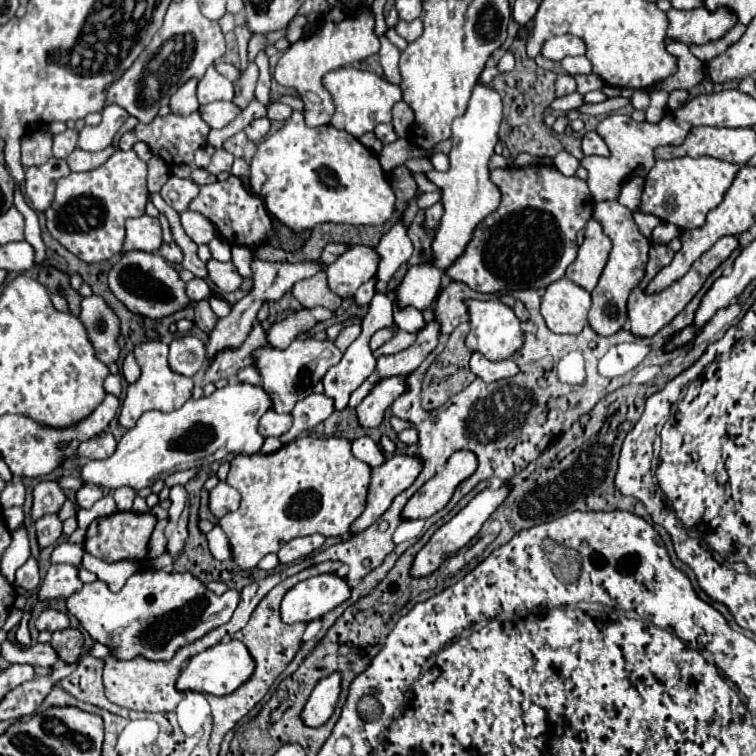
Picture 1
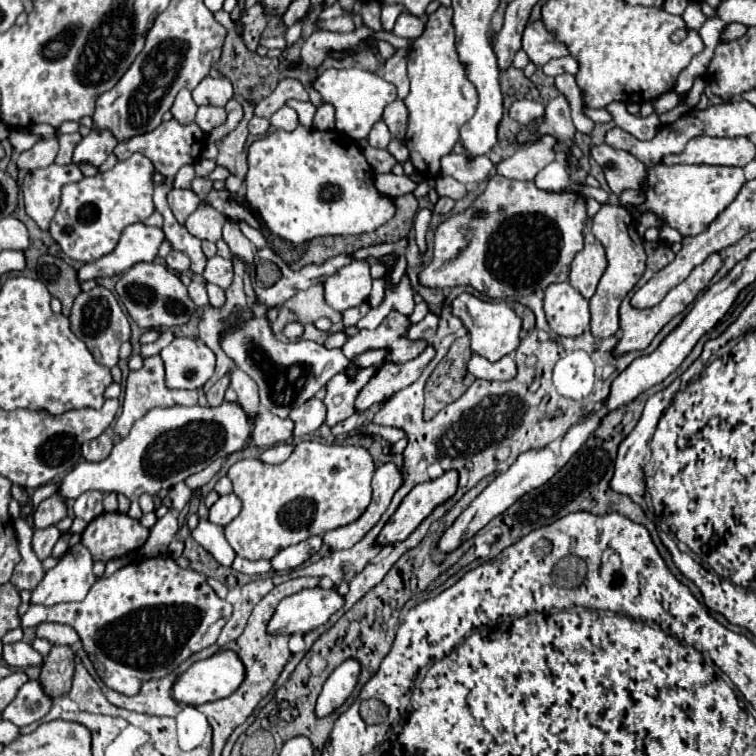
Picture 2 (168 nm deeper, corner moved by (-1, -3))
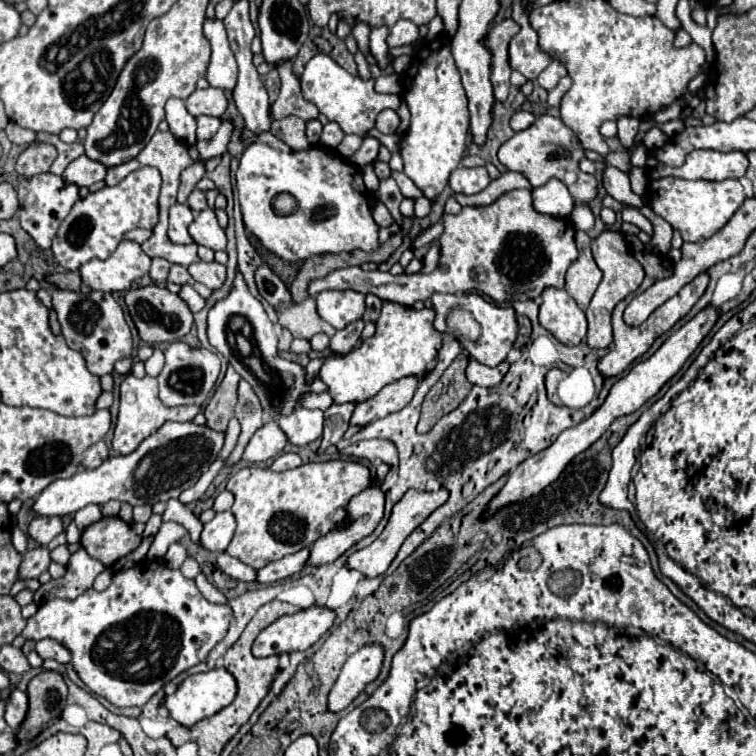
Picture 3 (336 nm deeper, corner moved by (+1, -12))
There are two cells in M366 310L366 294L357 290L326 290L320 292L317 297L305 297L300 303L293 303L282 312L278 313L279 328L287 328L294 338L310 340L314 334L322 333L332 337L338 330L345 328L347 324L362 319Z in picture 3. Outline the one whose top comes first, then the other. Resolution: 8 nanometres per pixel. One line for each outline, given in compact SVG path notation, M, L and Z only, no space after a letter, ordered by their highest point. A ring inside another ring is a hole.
M353 289L326 290L316 297L316 306L321 319L338 331L362 319L366 310L366 294Z
M305 297L300 303L293 303L278 313L279 328L287 328L294 338L310 340L314 334L322 333L332 337L338 332L331 324L321 319L317 312L316 297Z

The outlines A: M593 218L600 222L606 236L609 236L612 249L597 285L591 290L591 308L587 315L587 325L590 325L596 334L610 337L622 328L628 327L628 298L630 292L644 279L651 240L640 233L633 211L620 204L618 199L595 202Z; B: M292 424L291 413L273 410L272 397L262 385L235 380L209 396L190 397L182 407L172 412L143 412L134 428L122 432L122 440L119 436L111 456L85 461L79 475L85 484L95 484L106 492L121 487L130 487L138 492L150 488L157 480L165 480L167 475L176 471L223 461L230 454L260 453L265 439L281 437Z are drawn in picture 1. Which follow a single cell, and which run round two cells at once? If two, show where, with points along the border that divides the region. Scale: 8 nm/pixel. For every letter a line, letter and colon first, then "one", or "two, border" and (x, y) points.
A: one
B: two, border (272, 409), (268, 409), (258, 421), (257, 429), (265, 438)

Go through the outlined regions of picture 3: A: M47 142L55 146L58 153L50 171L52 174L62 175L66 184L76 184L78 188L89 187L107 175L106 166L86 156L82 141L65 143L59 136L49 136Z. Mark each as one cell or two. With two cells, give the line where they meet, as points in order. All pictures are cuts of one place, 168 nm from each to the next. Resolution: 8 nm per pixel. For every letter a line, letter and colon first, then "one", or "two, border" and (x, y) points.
A: two, border (83, 152), (66, 167), (62, 175)

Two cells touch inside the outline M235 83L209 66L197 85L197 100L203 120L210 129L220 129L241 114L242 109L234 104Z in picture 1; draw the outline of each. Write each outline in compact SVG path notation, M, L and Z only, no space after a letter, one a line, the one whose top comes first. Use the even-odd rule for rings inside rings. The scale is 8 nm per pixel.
M215 65L209 66L206 73L199 79L197 85L197 100L199 105L216 101L233 101L235 83L216 71Z
M216 101L199 105L200 115L210 129L220 129L241 114L242 109L234 101Z

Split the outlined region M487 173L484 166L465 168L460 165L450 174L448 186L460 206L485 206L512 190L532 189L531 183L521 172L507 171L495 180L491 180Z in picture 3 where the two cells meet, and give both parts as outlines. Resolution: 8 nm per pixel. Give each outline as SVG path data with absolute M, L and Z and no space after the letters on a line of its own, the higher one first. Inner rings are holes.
M460 165L450 174L448 186L451 187L454 193L465 195L478 194L491 183L491 178L487 173L484 166L465 168L463 165Z
M507 171L504 174L501 173L501 176L495 178L495 180L491 180L487 188L478 194L465 195L453 193L453 196L462 207L476 207L493 204L502 194L516 189L531 190L532 186L529 180L525 179L524 175L521 175L521 172Z

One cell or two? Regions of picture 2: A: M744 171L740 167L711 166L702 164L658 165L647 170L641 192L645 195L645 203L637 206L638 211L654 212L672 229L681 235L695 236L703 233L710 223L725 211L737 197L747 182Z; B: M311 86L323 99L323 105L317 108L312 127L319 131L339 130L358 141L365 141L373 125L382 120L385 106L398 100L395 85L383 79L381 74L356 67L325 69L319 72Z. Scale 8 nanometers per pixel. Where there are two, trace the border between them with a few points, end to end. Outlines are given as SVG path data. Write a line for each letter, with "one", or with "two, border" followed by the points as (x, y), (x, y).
A: one
B: two, border (323, 102), (327, 102), (334, 109), (336, 129)

